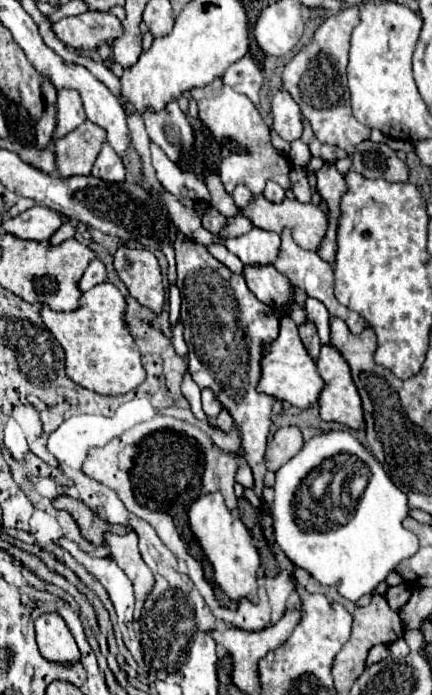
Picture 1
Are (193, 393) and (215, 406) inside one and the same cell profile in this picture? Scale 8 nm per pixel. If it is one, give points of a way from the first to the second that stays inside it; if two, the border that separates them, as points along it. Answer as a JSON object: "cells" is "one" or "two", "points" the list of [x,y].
{"cells":"two","points":[[202,390],[202,408],[203,411],[207,414],[209,421]]}

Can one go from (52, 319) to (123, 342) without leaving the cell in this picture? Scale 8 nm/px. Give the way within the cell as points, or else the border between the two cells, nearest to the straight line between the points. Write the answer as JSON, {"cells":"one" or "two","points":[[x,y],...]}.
{"cells":"one","points":[[107,342]]}

